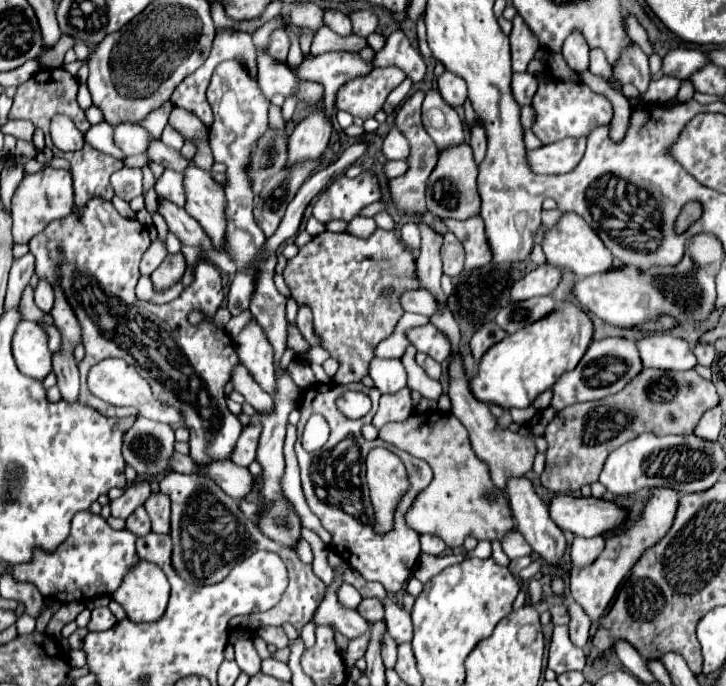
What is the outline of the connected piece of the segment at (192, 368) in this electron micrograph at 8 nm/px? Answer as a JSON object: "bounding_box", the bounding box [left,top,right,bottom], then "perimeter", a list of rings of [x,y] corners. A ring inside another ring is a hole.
{"bounding_box":[30,200,244,466],"perimeter":[[[90,200],[82,216],[74,212],[66,220],[50,222],[30,240],[30,252],[36,258],[36,274],[54,282],[56,270],[60,270],[62,288],[82,324],[86,356],[78,364],[82,386],[78,402],[94,410],[98,408],[98,412],[106,416],[132,414],[90,396],[86,388],[86,374],[94,364],[110,356],[122,358],[134,364],[142,378],[148,378],[158,400],[174,404],[174,408],[182,412],[184,424],[190,430],[190,458],[198,466],[230,460],[244,426],[238,416],[228,410],[224,396],[224,384],[230,380],[232,366],[238,364],[234,340],[224,328],[212,322],[226,298],[220,284],[220,270],[206,262],[197,263],[202,248],[182,245],[187,266],[196,264],[194,284],[184,288],[176,302],[150,306],[140,302],[134,294],[134,286],[140,278],[138,264],[148,246],[148,230],[140,222],[124,220],[112,202],[104,200]],[[192,310],[204,312],[204,320],[190,324],[188,314]]]}

